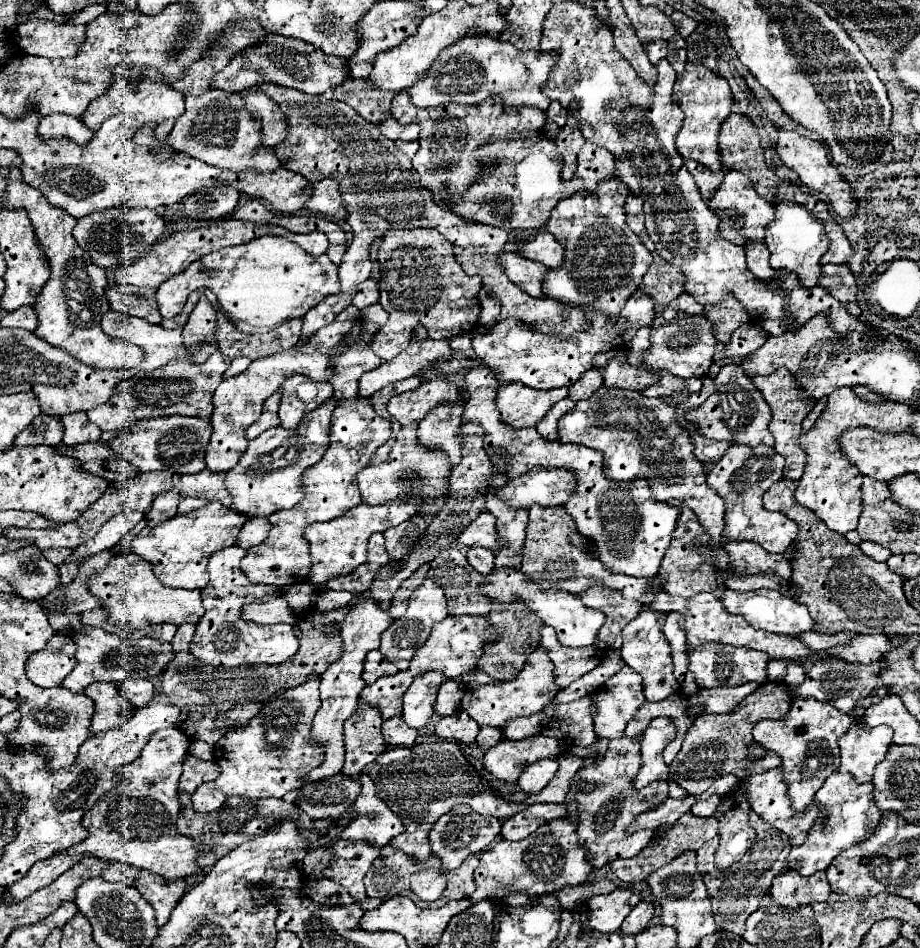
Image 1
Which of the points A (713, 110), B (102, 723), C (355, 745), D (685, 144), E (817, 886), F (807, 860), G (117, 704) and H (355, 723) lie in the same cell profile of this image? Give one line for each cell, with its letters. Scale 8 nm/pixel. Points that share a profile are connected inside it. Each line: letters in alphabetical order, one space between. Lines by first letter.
A D
B G
C H
E
F

